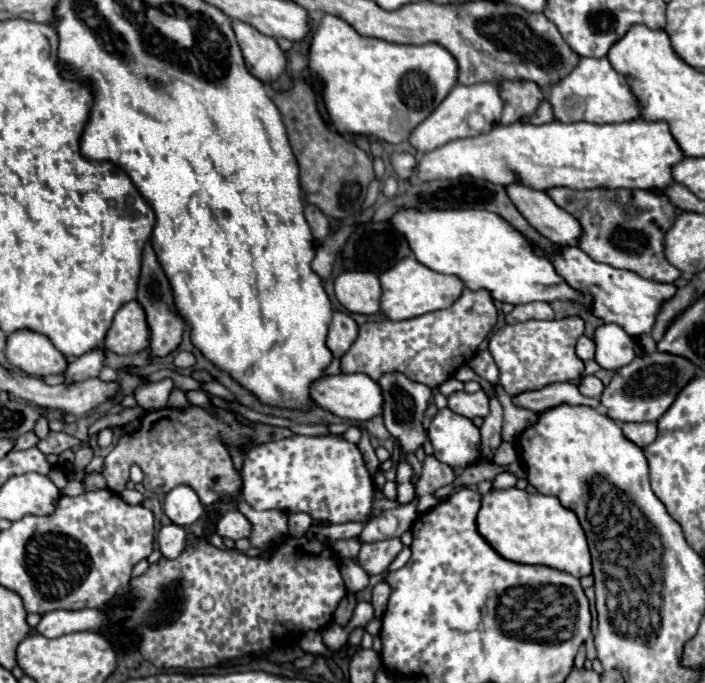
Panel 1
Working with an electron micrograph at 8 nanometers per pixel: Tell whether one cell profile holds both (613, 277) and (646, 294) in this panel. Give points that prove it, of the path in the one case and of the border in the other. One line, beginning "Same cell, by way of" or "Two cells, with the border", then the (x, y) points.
Same cell, by way of (631, 282)

